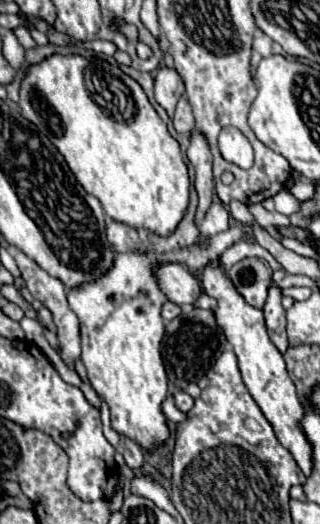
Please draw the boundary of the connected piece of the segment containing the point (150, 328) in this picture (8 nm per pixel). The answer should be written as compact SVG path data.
M232 226L230 230L214 236L208 240L208 244L196 244L190 248L180 250L180 254L116 254L110 270L102 274L100 278L92 282L84 282L76 288L66 288L66 298L70 304L70 310L78 316L80 322L80 334L82 334L82 354L80 360L84 362L88 370L88 378L92 388L108 402L112 412L112 428L128 438L132 438L138 446L150 450L168 438L168 426L166 418L162 414L162 400L168 392L168 378L164 372L162 356L160 356L160 342L164 336L164 322L160 316L162 304L166 302L166 296L158 288L154 280L154 268L160 262L180 262L192 270L202 270L210 260L218 260L218 256L236 240L246 236L250 232L246 226Z

